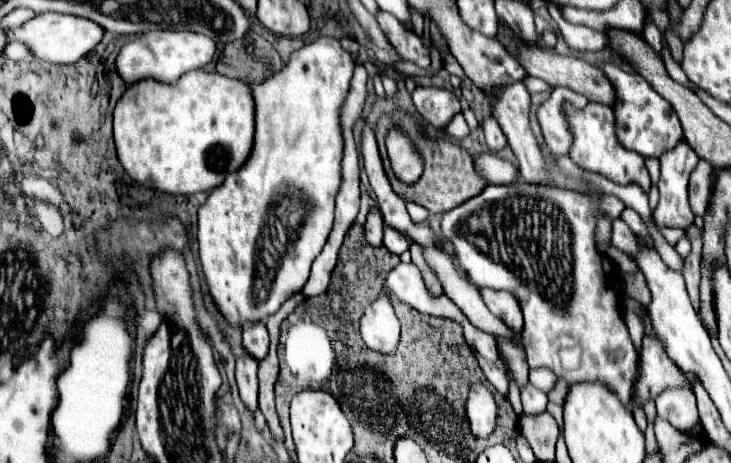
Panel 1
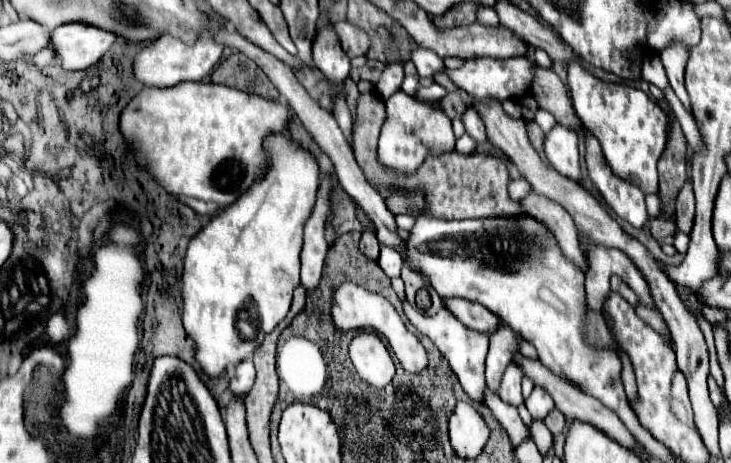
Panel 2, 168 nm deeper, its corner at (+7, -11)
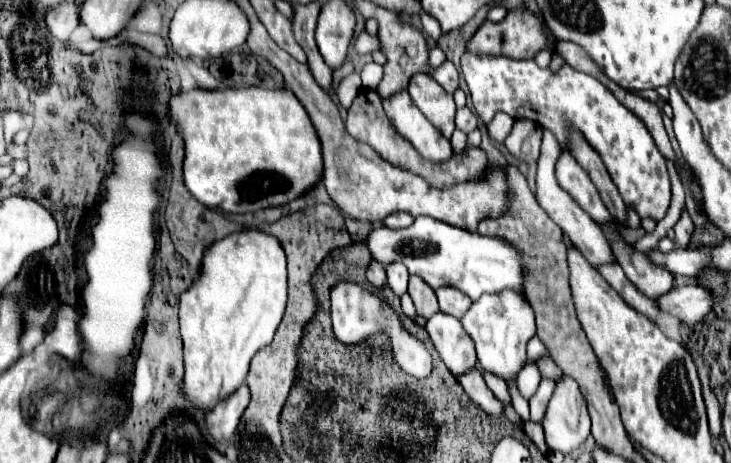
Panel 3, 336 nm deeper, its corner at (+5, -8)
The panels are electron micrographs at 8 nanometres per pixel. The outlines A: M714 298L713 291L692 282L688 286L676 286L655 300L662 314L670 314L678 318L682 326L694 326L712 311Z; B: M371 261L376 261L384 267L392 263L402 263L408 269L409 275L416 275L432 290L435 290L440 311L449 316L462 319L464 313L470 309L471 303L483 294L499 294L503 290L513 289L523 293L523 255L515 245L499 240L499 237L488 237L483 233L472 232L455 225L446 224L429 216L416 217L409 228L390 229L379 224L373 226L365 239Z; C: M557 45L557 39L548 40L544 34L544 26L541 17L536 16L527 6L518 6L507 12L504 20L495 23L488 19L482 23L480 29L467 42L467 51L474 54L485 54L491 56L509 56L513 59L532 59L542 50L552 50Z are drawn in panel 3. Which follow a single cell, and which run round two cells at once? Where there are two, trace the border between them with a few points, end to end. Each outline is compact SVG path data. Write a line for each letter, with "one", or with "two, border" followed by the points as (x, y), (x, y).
A: one
B: two, border (435, 290), (442, 286), (455, 287), (472, 301)
C: one

